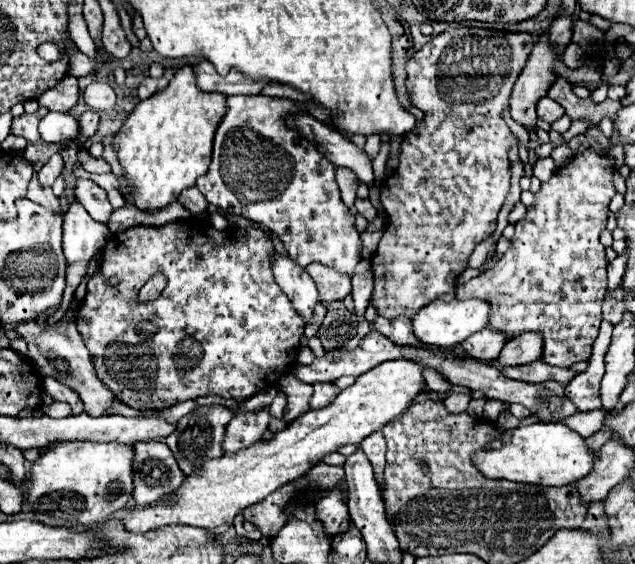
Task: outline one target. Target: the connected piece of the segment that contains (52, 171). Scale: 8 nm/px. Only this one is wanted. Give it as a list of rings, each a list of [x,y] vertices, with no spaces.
[[[55,154],[55,156],[51,156],[51,160],[37,172],[37,176],[39,176],[39,182],[41,182],[41,186],[53,186],[53,182],[63,174],[63,158],[61,158],[61,154]]]

